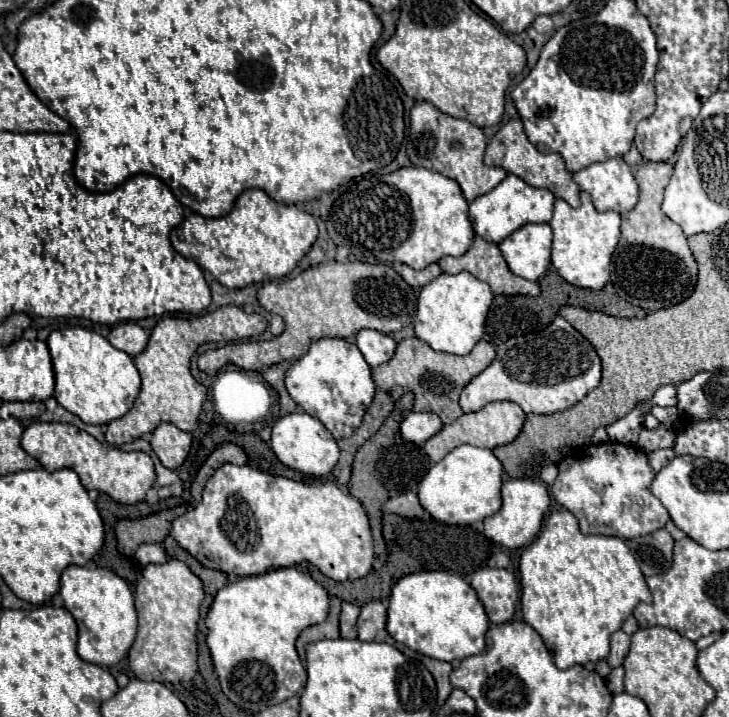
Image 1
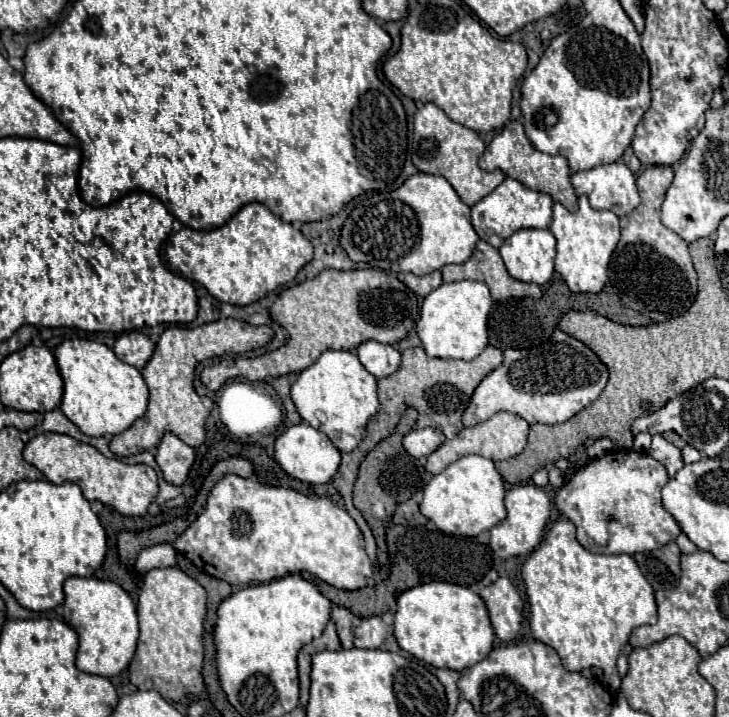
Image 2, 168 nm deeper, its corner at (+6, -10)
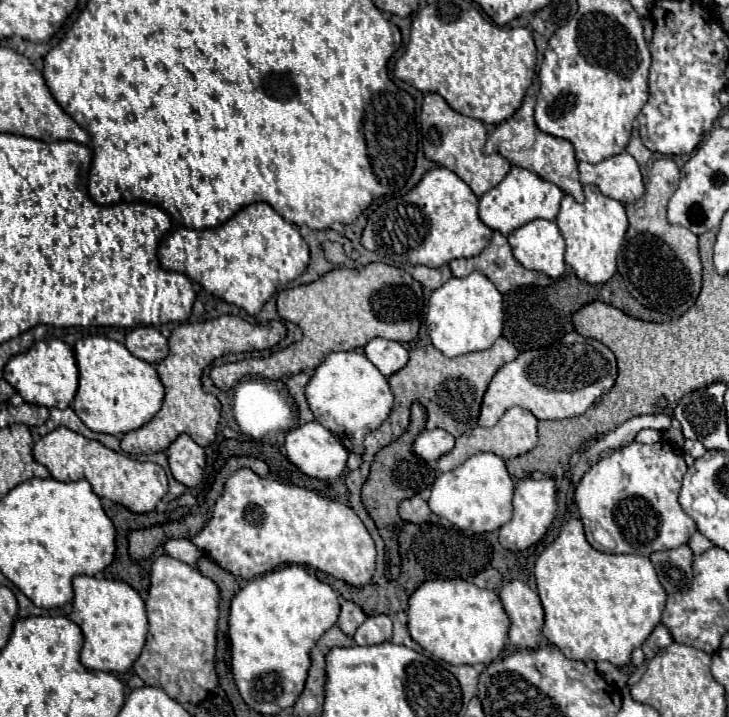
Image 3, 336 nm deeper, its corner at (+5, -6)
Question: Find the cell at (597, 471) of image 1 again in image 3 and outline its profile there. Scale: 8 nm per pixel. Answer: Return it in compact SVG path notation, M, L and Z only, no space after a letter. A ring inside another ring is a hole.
M633 442L621 450L615 450L611 456L599 460L589 472L583 474L583 478L577 482L575 494L573 494L573 500L575 500L579 518L585 526L589 544L601 552L611 552L611 554L637 552L641 556L649 556L651 552L657 552L657 550L671 550L675 546L687 544L689 536L697 528L695 528L695 522L681 510L681 506L677 502L679 486L681 486L681 478L683 478L685 470L687 470L687 464L681 458L681 452L675 446L671 446L669 442L657 442L657 444ZM595 524L599 524L603 530L607 530L613 536L613 540L615 540L613 550L605 548L593 540L591 534L595 530Z

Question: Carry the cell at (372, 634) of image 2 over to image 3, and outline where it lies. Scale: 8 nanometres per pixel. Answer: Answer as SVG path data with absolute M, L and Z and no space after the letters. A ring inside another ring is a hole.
M385 614L369 616L355 632L353 640L359 646L373 646L391 640L391 618Z

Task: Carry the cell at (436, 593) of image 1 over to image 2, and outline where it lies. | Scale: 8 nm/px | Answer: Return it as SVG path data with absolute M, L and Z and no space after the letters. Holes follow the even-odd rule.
M428 582L402 592L398 596L394 636L398 646L418 660L458 672L482 662L494 648L494 628L484 600L452 582Z

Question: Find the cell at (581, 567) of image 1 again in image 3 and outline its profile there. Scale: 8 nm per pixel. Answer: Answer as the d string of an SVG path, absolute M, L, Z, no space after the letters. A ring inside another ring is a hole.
M571 518L567 524L563 524L559 536L535 560L533 572L537 594L545 610L543 636L571 660L607 660L617 668L627 666L631 650L639 648L647 640L665 610L665 590L659 584L651 560L639 554L603 554L591 548L591 544L585 540L579 518Z

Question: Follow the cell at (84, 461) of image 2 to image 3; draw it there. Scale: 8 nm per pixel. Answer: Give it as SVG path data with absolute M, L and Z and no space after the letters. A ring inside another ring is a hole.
M55 428L39 442L35 442L35 460L43 464L55 480L61 482L87 480L97 496L123 504L127 510L135 514L145 514L155 510L157 502L167 492L167 476L159 464L133 460L125 454L105 448L97 440L87 440L85 436L67 428Z

